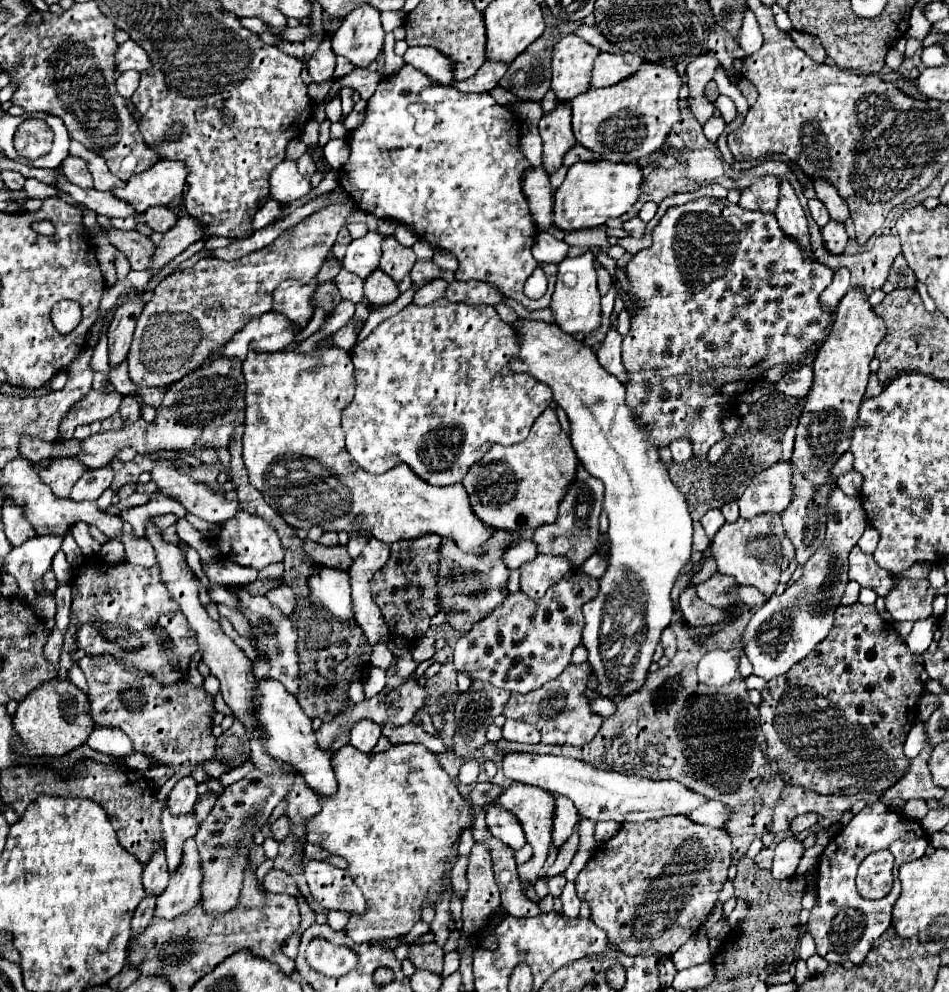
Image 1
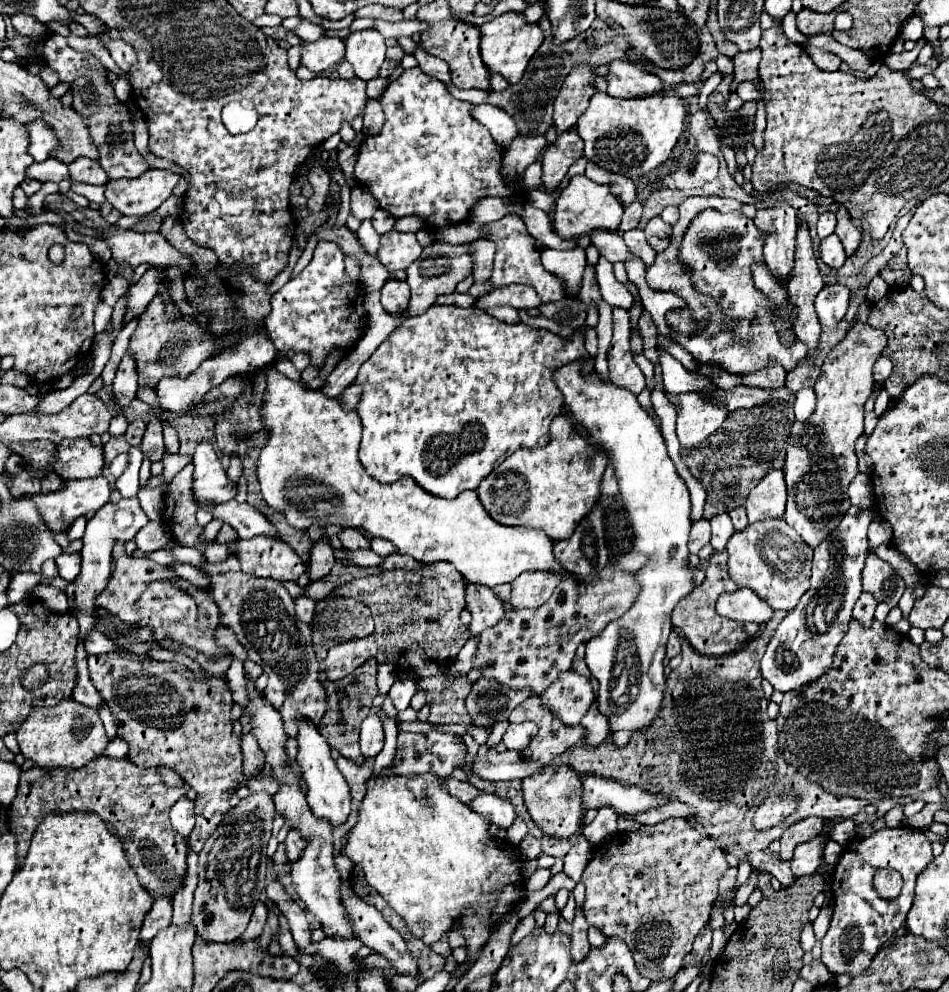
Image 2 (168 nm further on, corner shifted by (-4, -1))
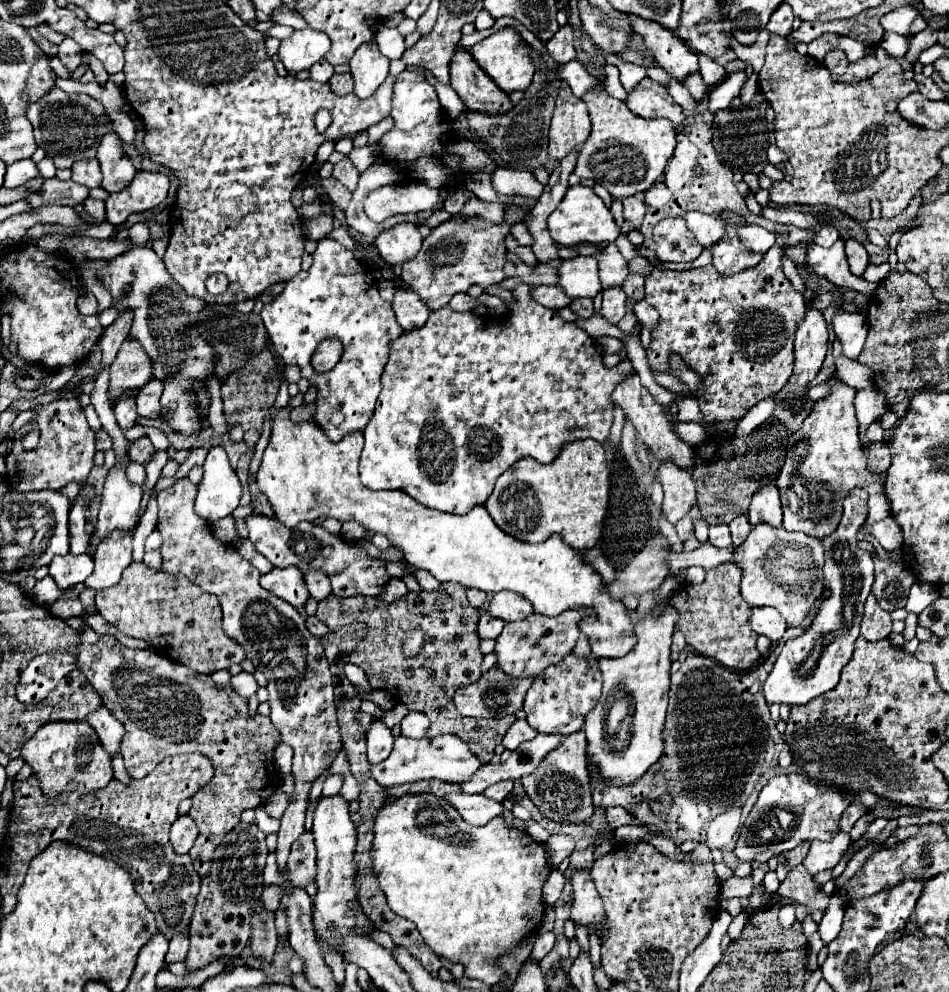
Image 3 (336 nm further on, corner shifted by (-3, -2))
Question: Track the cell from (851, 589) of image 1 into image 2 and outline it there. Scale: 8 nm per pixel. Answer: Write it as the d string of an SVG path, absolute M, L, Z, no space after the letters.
M863 592L853 608L853 618L857 618L859 622L863 624L869 624L873 620L873 612L875 612L875 606L877 606L877 600L873 598L873 594L869 592Z

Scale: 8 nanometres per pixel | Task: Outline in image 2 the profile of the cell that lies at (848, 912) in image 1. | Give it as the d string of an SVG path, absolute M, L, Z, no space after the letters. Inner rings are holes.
M899 826L873 832L869 838L855 838L845 846L835 874L833 874L833 918L823 944L821 962L831 974L849 972L853 976L865 972L877 954L877 950L903 926L905 916L913 904L915 878L933 860L931 842L919 828ZM879 868L891 868L903 876L903 890L895 900L883 900L873 892L873 872Z

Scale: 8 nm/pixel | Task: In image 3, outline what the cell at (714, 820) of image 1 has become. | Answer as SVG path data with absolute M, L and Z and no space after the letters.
M610 807L610 809L606 809L604 811L604 817L606 817L606 821L610 823L610 827L622 827L622 825L626 825L626 823L630 823L630 821L634 821L632 817L628 817L628 811L624 811L624 809L620 809L620 807Z

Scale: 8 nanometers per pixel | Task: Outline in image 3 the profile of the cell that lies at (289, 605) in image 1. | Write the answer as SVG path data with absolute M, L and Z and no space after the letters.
M308 617L308 619L306 619L306 627L308 627L308 631L310 631L314 637L318 637L318 639L326 637L328 631L330 631L318 617Z

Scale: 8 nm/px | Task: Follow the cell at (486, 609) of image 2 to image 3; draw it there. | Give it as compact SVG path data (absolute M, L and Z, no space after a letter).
M484 613L478 623L478 635L480 639L496 639L502 633L502 627L504 627L504 621L492 619L492 615Z

